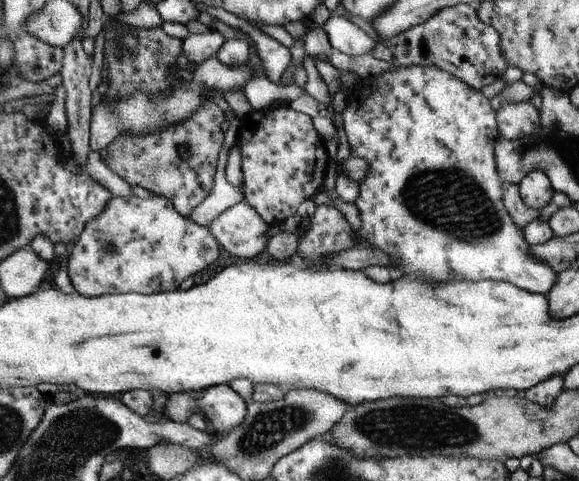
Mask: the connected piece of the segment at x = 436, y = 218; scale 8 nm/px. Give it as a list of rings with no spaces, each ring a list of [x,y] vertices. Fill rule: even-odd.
[[[398,67],[396,70],[378,75],[370,80],[366,80],[360,90],[353,86],[346,98],[346,107],[341,112],[343,117],[343,128],[349,140],[350,155],[367,160],[370,165],[368,176],[359,182],[360,192],[355,204],[360,211],[362,226],[354,232],[363,240],[367,240],[372,248],[379,248],[391,258],[391,266],[388,267],[395,276],[416,275],[426,277],[431,281],[442,280],[505,280],[527,290],[531,293],[547,295],[555,285],[557,274],[543,262],[534,258],[529,252],[530,246],[523,237],[523,229],[518,229],[510,218],[504,206],[503,193],[505,184],[500,178],[495,163],[494,147],[500,140],[497,129],[496,113],[490,106],[490,101],[482,95],[480,91],[468,86],[465,82],[451,75],[448,71],[440,70],[436,67]],[[456,190],[456,208],[448,206],[446,202],[446,192]]]

